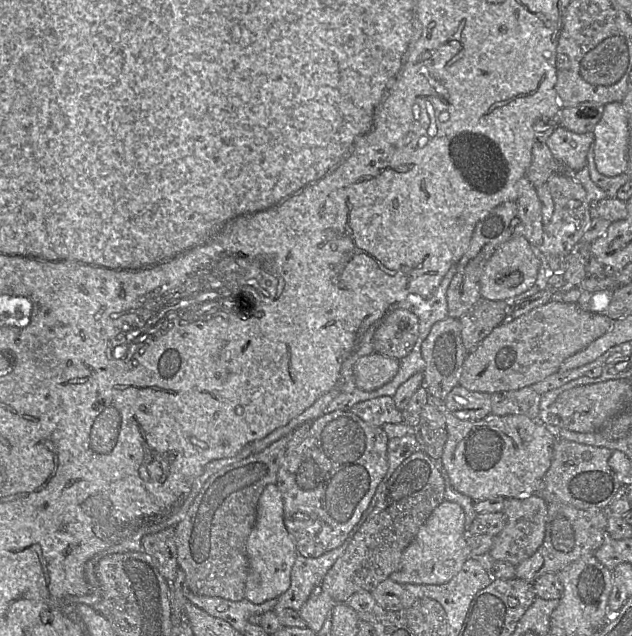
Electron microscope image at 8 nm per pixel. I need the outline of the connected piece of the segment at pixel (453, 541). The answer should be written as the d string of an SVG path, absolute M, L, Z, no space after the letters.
M444 500L419 528L414 539L403 551L397 570L390 574L389 579L399 584L447 583L459 573L470 557L467 535L463 509L457 503Z

